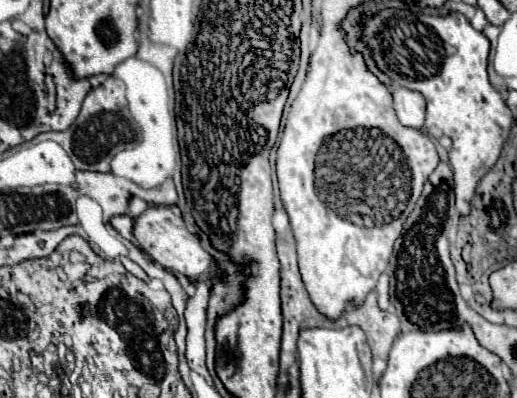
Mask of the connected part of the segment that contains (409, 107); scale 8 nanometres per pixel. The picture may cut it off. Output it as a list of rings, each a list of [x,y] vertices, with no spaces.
[[[392,85],[392,97],[394,97],[394,111],[402,125],[420,129],[424,123],[424,107],[426,101],[418,91],[406,89],[402,85]]]

